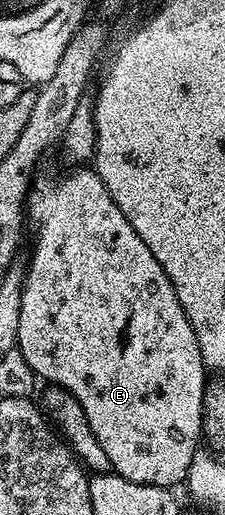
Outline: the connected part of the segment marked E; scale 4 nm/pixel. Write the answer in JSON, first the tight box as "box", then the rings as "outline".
{"box":[16,166,206,489],"outline":[[[78,166],[74,172],[68,173],[62,180],[35,181],[26,201],[26,216],[29,221],[40,224],[36,228],[36,245],[32,248],[32,257],[26,260],[24,273],[24,289],[22,290],[22,314],[18,317],[18,338],[16,347],[22,352],[22,358],[30,370],[41,381],[57,388],[64,388],[82,406],[86,414],[86,422],[90,422],[90,430],[94,430],[94,438],[98,438],[102,450],[106,450],[106,458],[110,458],[112,472],[126,478],[130,482],[138,482],[146,486],[162,486],[175,489],[176,484],[183,485],[188,479],[190,462],[194,462],[198,449],[202,444],[204,427],[204,389],[206,387],[206,369],[202,350],[198,346],[198,338],[194,334],[188,315],[182,310],[182,302],[178,302],[178,294],[174,294],[174,286],[158,266],[158,258],[150,254],[146,242],[138,238],[138,233],[130,222],[126,222],[126,214],[118,210],[114,198],[110,198],[110,190],[98,178],[91,167]]]}

